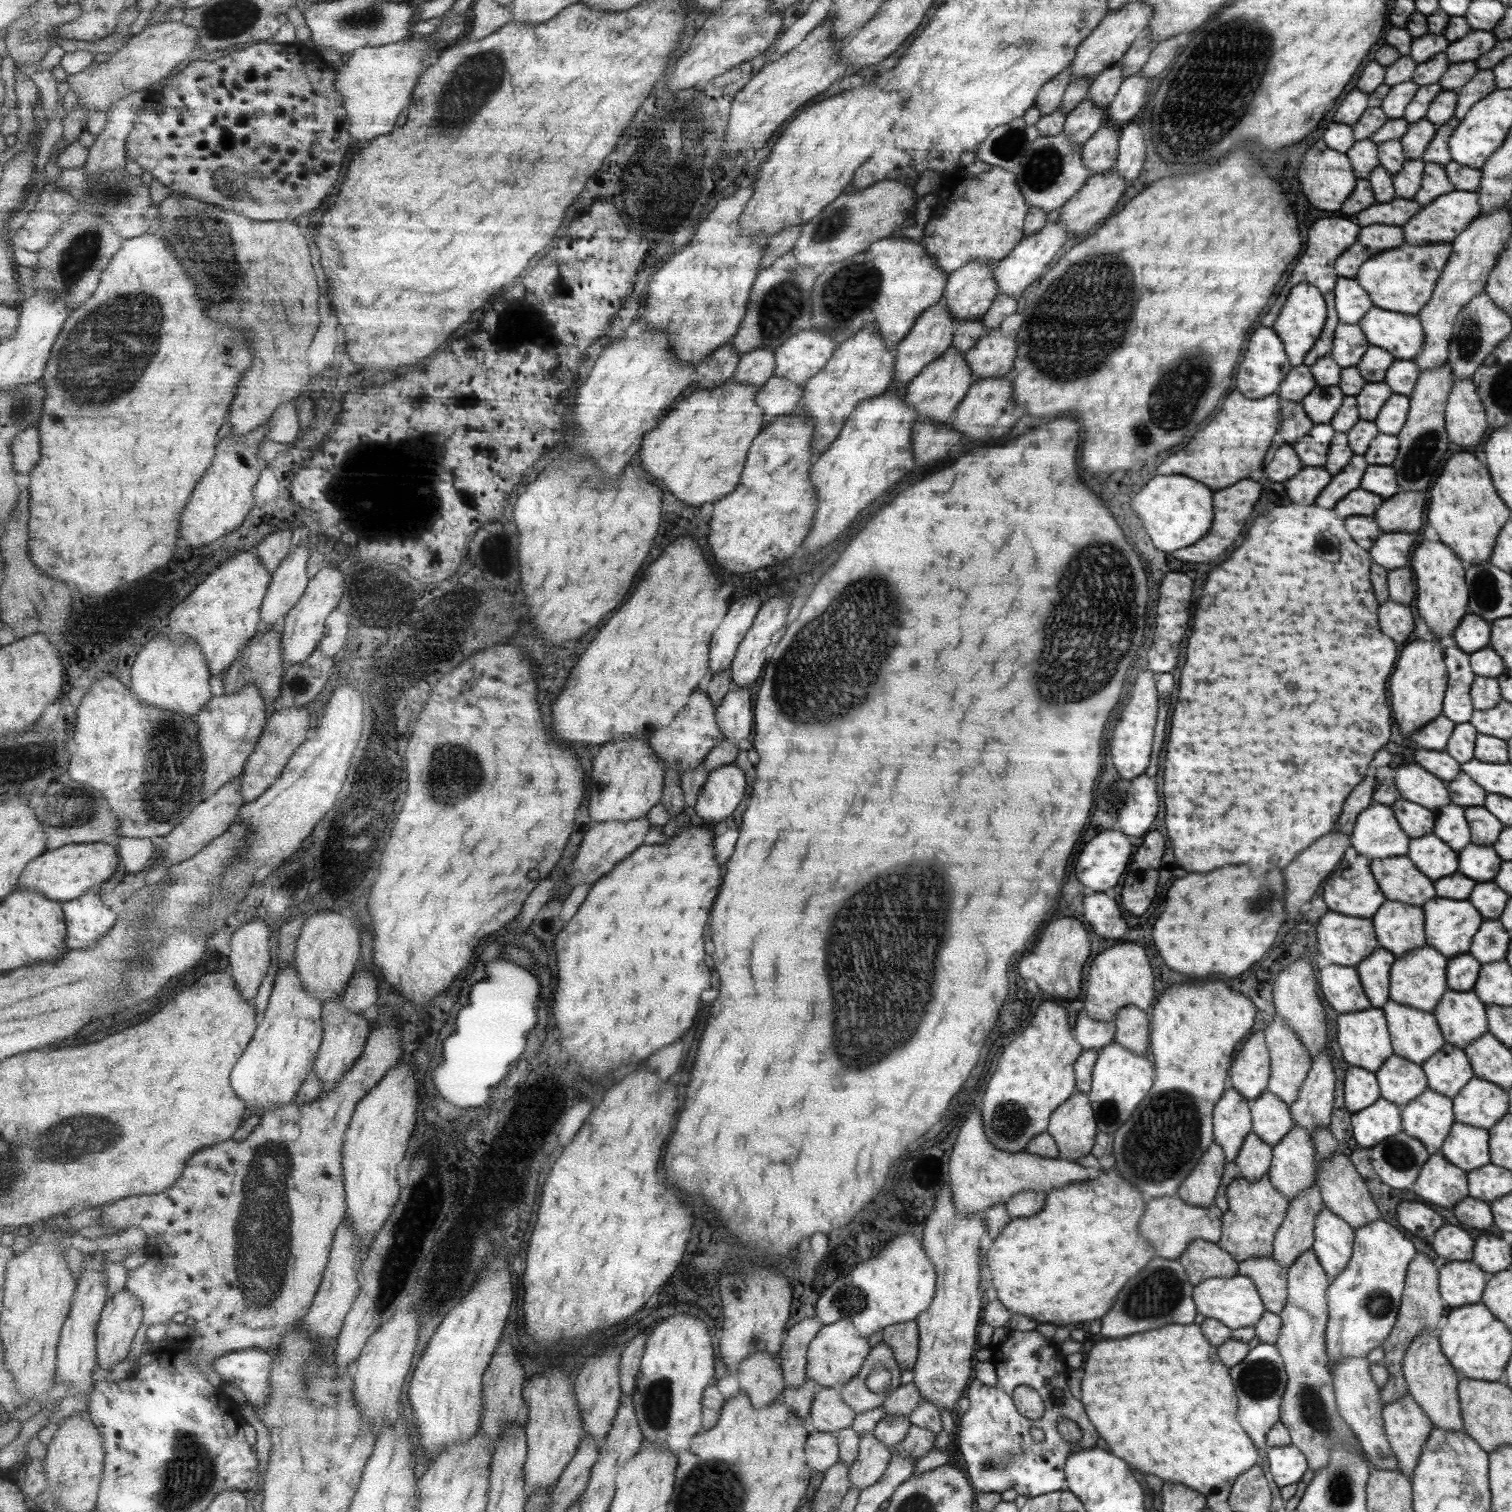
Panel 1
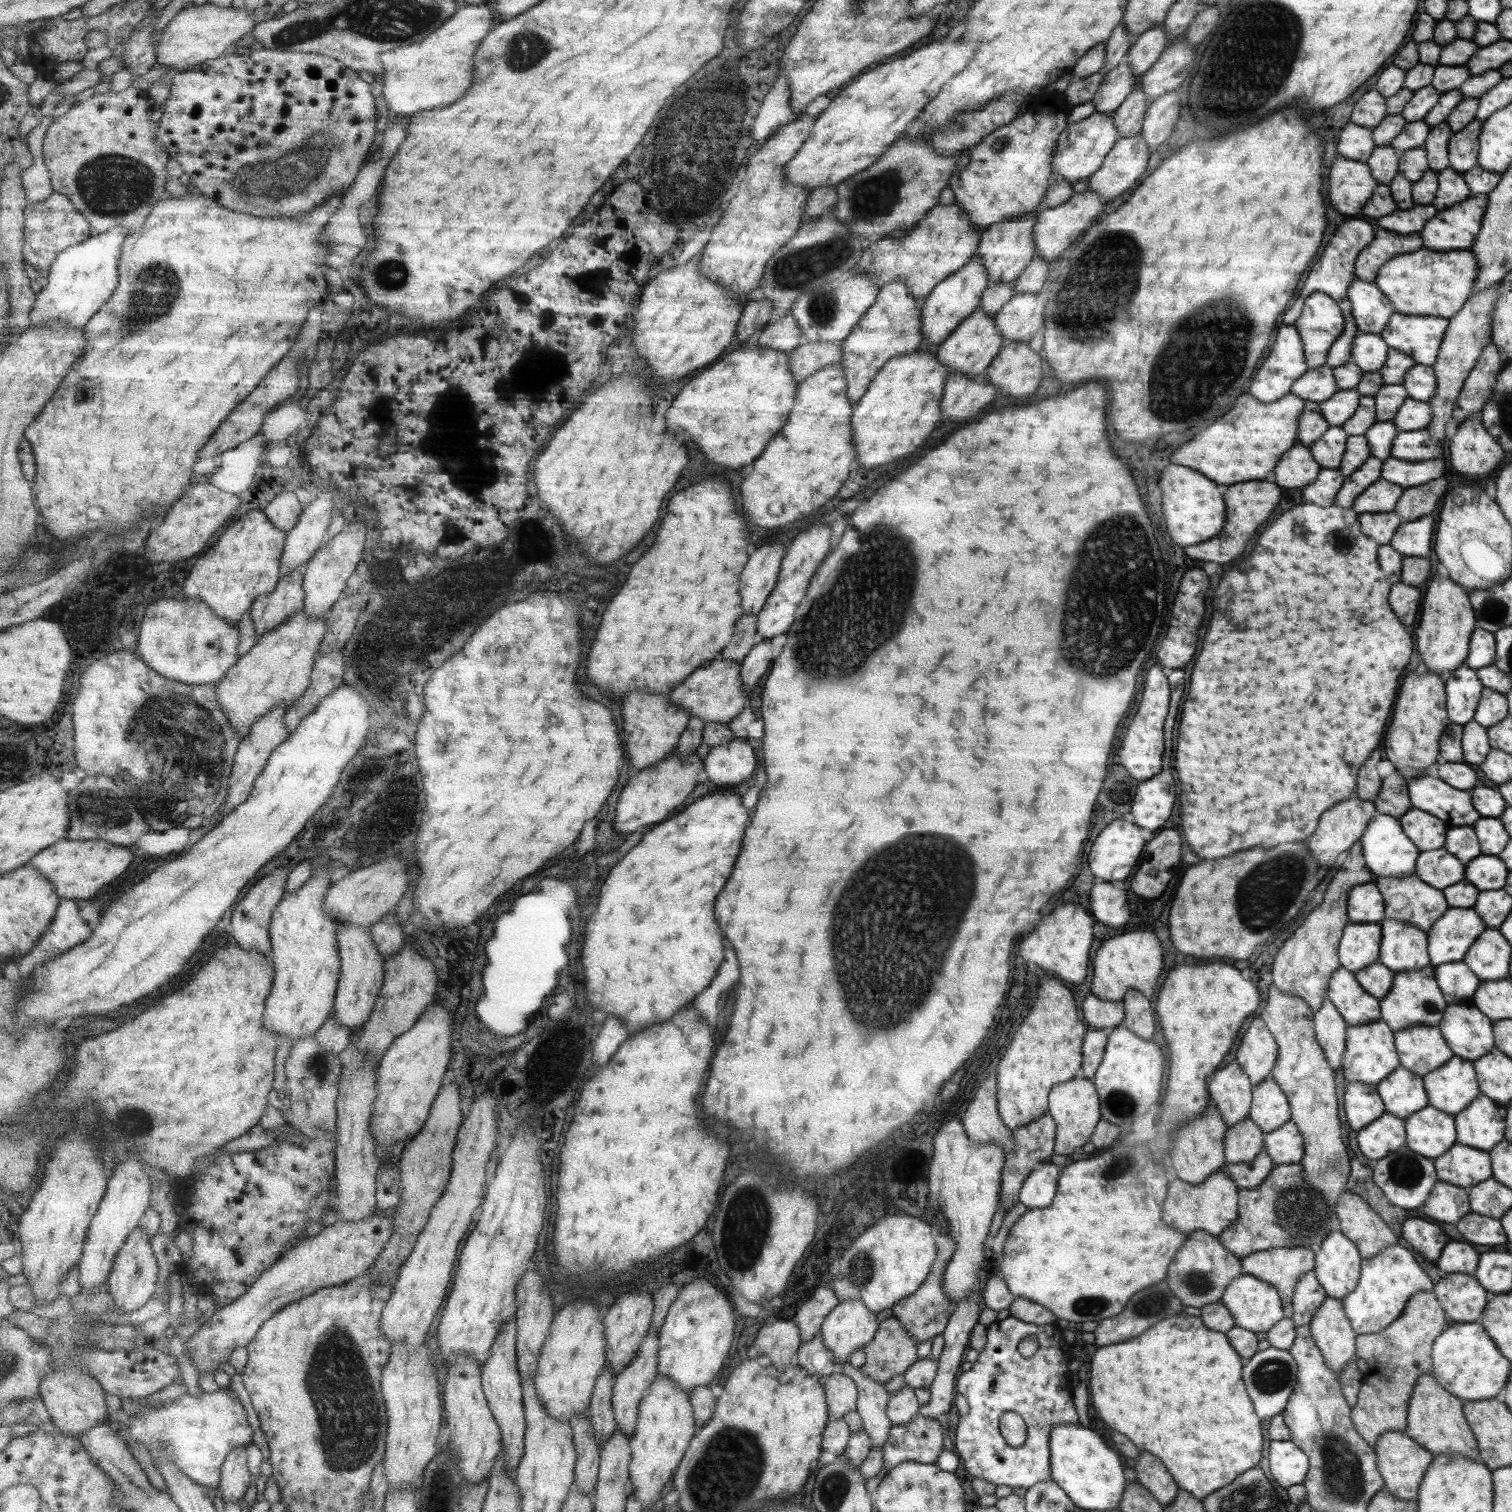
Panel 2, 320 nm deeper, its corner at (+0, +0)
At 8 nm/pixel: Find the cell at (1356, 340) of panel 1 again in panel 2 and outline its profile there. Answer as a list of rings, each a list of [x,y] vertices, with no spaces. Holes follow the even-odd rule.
[[[1358,332],[1352,342],[1352,358],[1363,373],[1379,370],[1386,361],[1388,346],[1378,334]]]

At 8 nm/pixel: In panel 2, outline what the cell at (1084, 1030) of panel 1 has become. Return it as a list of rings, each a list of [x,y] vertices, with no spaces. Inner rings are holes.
[[[1091,993],[1081,1002],[1081,1014],[1090,1029],[1110,1031],[1123,1020],[1124,1004],[1122,1001],[1109,1002],[1100,999]]]

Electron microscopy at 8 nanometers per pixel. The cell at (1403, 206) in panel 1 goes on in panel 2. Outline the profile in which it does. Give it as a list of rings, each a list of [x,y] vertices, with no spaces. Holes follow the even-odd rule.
[[[1415,205],[1405,211],[1398,210],[1377,219],[1379,229],[1397,232],[1397,234],[1418,234],[1423,230],[1424,223],[1437,215],[1431,205]]]

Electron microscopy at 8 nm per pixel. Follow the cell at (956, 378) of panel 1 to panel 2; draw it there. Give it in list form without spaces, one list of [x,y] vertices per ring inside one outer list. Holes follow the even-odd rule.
[[[978,308],[967,318],[964,318],[956,329],[936,347],[935,354],[941,364],[944,364],[951,373],[959,371],[966,377],[982,377],[988,366],[994,360],[1005,340],[996,327],[994,317]]]

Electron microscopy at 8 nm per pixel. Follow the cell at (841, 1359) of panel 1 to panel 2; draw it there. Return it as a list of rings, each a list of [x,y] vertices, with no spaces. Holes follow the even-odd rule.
[[[859,1299],[839,1301],[820,1326],[823,1344],[836,1356],[837,1366],[852,1350],[872,1340],[879,1328],[875,1313]]]

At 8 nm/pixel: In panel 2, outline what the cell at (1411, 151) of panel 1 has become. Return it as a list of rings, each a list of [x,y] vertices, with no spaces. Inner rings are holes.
[[[1445,121],[1429,129],[1429,134],[1422,148],[1425,150],[1429,170],[1439,173],[1449,167],[1447,146],[1452,133]]]

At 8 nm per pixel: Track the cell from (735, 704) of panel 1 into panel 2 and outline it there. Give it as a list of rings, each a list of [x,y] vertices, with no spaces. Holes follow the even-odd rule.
[[[764,638],[757,641],[751,651],[740,661],[740,679],[745,689],[745,694],[750,695],[755,682],[761,678],[761,675],[769,664],[774,660],[771,655],[771,639]]]

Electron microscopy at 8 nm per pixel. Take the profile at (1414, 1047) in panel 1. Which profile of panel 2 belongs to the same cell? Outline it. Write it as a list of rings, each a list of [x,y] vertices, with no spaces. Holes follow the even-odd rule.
[[[1411,1026],[1396,1030],[1395,1047],[1400,1065],[1420,1077],[1439,1069],[1454,1055],[1439,1027]]]

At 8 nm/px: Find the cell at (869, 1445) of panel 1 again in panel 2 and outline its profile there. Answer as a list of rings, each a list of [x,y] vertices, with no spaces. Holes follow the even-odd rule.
[[[848,1361],[839,1364],[837,1370],[856,1383],[859,1392],[856,1411],[863,1421],[862,1430],[867,1433],[871,1448],[883,1446],[893,1425],[887,1415],[887,1392],[883,1390],[883,1385],[851,1366]]]

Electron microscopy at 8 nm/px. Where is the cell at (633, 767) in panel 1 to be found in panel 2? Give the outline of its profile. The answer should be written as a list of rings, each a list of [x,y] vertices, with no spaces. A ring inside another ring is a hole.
[[[633,690],[633,694],[627,694],[623,714],[625,714],[625,740],[629,750],[627,754],[631,768],[637,771],[648,769],[673,752],[677,741],[680,740],[680,734],[687,728],[691,717],[687,711],[671,703],[667,696],[645,694],[641,690]]]

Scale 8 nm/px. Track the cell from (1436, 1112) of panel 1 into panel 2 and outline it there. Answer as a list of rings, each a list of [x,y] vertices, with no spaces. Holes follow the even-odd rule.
[[[1428,1105],[1425,1109],[1419,1110],[1405,1120],[1405,1131],[1408,1139],[1405,1147],[1424,1155],[1425,1158],[1434,1159],[1440,1157],[1454,1145],[1456,1145],[1455,1119],[1443,1111]]]

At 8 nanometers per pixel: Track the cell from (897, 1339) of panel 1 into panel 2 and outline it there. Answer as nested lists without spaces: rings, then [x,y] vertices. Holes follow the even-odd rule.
[[[942,1266],[941,1269],[933,1268],[932,1273],[928,1274],[915,1293],[897,1301],[890,1309],[892,1310],[891,1316],[902,1324],[917,1343],[920,1343],[944,1332],[953,1308],[953,1302],[944,1293],[944,1267]]]

